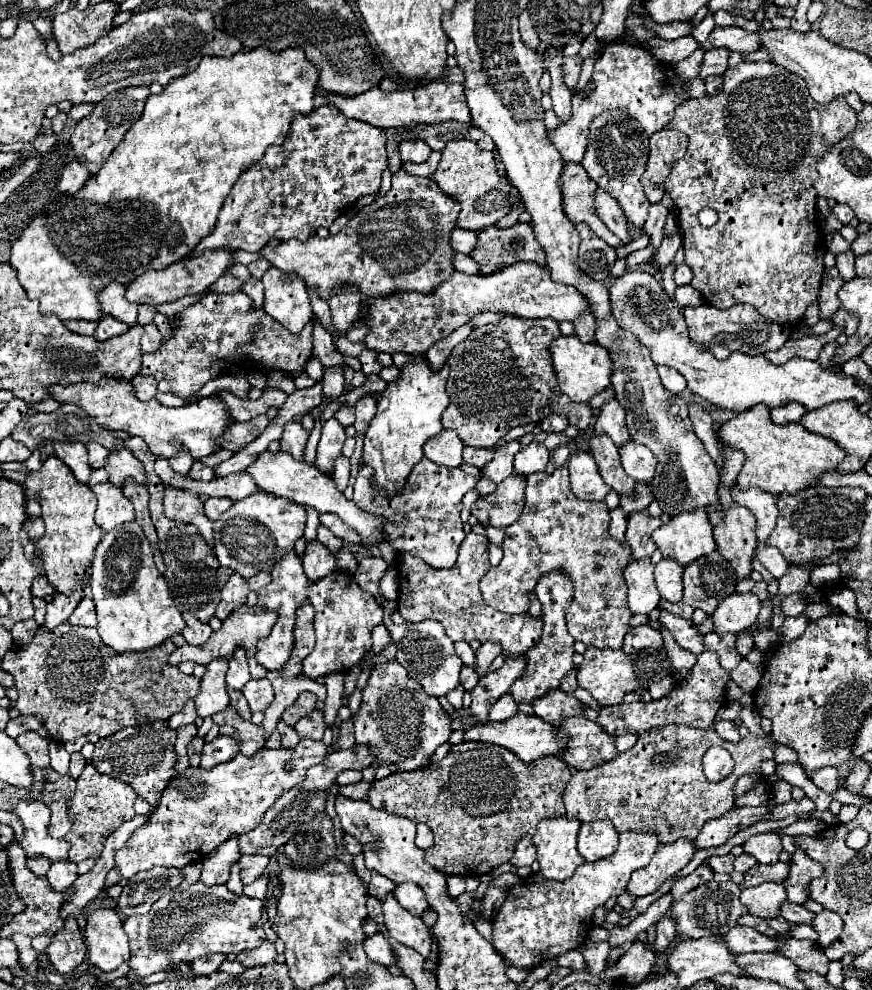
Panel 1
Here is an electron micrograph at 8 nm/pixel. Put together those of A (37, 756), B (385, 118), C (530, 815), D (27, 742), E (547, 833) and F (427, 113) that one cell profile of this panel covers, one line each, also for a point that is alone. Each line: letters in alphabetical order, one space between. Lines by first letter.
A D
B F
C
E

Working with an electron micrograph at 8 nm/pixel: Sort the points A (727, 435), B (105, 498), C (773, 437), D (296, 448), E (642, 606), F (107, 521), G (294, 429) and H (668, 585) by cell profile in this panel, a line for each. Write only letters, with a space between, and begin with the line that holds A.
A C
B F
D G
E
H

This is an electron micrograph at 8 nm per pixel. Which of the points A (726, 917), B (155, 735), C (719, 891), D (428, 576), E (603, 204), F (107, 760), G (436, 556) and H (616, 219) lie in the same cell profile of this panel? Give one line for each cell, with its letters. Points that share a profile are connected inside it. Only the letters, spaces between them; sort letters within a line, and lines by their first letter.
A C
B F
D
E H
G

